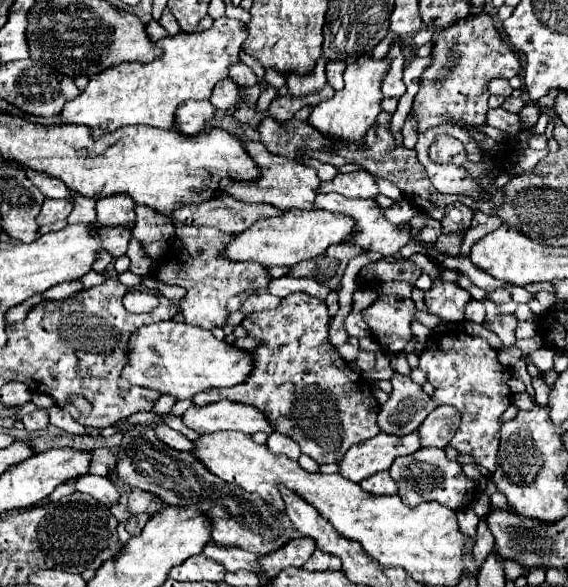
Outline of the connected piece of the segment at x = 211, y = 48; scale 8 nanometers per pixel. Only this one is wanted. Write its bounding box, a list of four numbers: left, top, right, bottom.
[62,17,248,133]

